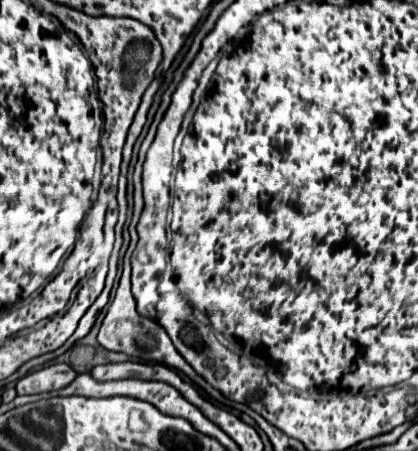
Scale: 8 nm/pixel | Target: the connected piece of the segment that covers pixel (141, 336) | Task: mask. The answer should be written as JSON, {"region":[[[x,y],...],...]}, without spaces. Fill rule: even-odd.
{"region":[[[122,274],[120,278],[120,284],[116,288],[116,296],[108,308],[108,314],[100,326],[100,332],[98,332],[98,342],[100,346],[104,346],[106,350],[116,350],[116,352],[124,352],[128,356],[134,356],[138,360],[144,360],[144,362],[162,362],[170,368],[176,368],[180,372],[184,372],[192,382],[196,382],[200,388],[202,388],[202,376],[198,376],[194,372],[194,368],[176,352],[172,340],[168,338],[166,330],[152,318],[146,318],[142,314],[138,314],[136,310],[136,300],[130,292],[130,276],[128,274]]]}

